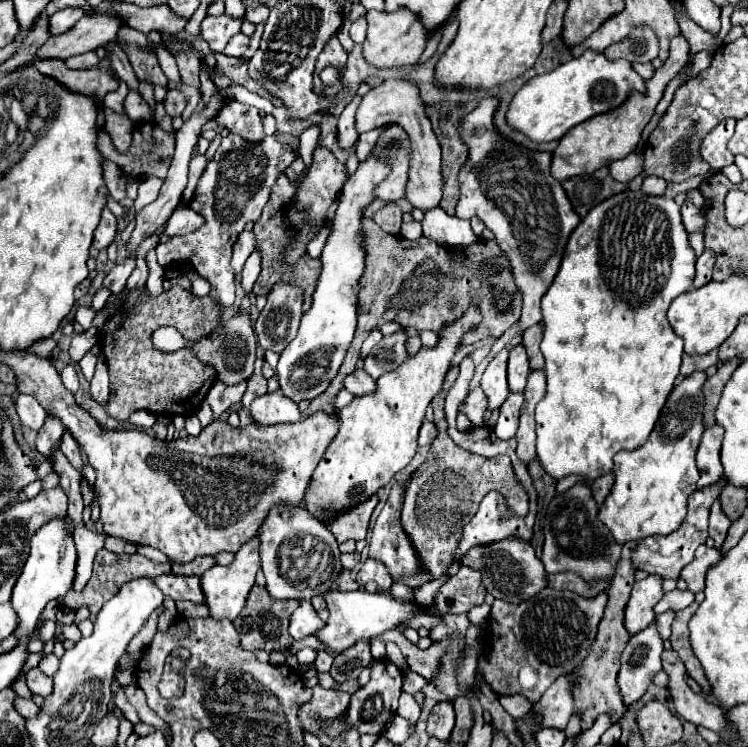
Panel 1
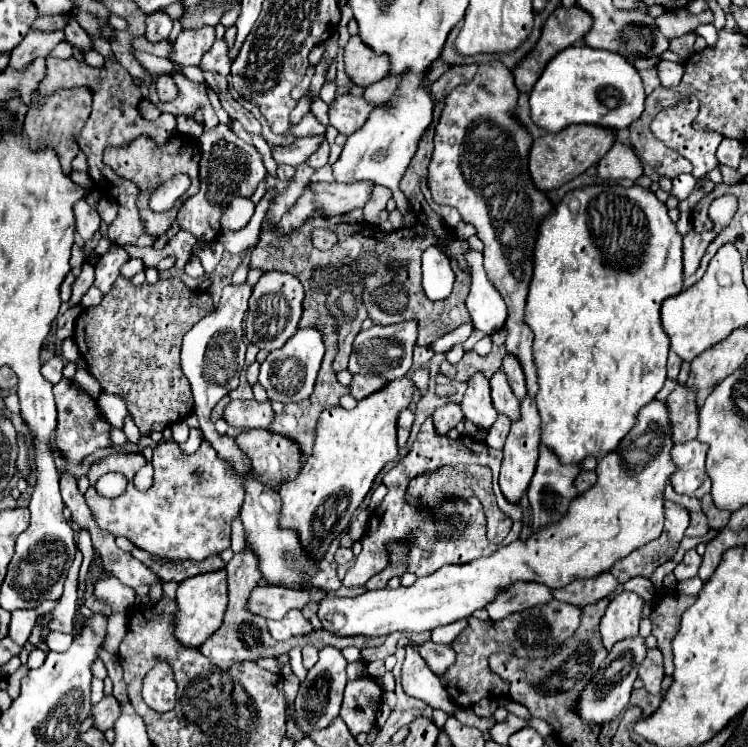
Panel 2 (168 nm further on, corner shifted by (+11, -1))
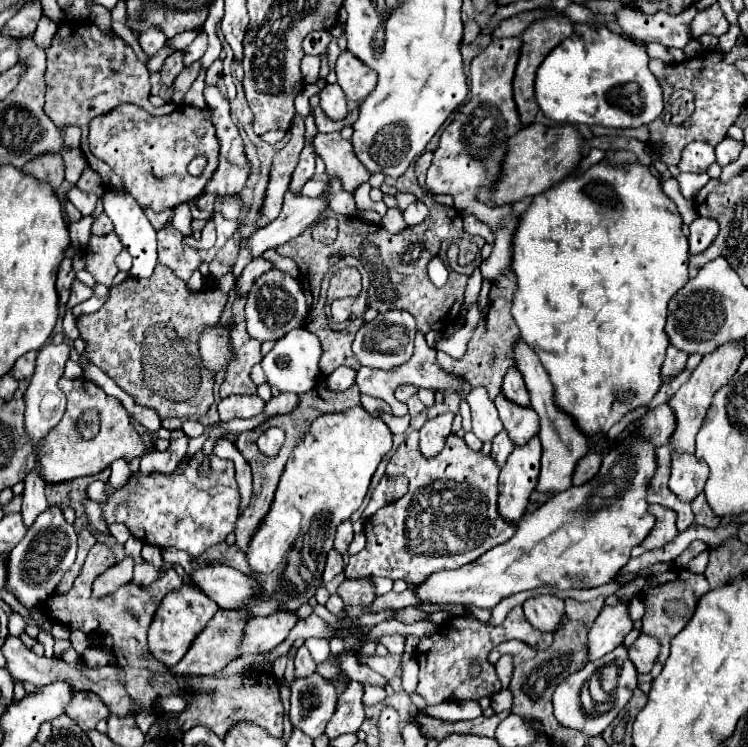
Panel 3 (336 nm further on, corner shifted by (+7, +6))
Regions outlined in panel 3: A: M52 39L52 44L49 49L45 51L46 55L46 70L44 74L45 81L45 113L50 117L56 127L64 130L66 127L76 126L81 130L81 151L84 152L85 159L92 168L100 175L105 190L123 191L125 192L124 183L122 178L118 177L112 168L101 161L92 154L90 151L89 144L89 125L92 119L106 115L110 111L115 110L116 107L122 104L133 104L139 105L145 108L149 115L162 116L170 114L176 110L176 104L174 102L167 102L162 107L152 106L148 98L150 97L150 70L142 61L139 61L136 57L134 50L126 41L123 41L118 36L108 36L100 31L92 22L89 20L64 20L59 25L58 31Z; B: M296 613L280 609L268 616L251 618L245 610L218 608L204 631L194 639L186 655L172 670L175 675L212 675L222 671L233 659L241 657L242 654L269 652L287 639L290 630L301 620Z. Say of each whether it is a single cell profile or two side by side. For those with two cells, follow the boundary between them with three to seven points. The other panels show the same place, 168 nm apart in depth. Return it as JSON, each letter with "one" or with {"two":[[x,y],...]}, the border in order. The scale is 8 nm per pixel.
{"A":"one","B":{"two":[[250,617],[243,627],[240,648],[243,653]]}}

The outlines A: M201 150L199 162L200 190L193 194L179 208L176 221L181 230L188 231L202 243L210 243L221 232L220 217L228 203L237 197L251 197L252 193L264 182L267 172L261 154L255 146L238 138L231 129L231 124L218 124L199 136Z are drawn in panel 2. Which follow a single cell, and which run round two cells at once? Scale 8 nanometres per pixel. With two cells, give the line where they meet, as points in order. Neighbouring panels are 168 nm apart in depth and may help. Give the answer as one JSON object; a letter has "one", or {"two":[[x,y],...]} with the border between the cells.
{"A":"one"}

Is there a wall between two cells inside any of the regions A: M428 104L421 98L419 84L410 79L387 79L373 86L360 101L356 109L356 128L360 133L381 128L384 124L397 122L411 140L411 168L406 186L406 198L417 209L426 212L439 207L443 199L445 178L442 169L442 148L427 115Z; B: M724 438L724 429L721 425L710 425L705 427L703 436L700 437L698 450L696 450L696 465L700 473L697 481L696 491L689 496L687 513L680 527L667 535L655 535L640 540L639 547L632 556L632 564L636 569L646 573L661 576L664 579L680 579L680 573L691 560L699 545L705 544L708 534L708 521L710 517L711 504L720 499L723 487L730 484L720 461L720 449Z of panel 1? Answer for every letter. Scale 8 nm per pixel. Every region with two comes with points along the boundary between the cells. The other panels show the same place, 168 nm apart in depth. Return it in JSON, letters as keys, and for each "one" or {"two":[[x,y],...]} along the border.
{"A":"one","B":{"two":[[724,476],[720,482],[710,484],[707,487],[697,488]]}}

